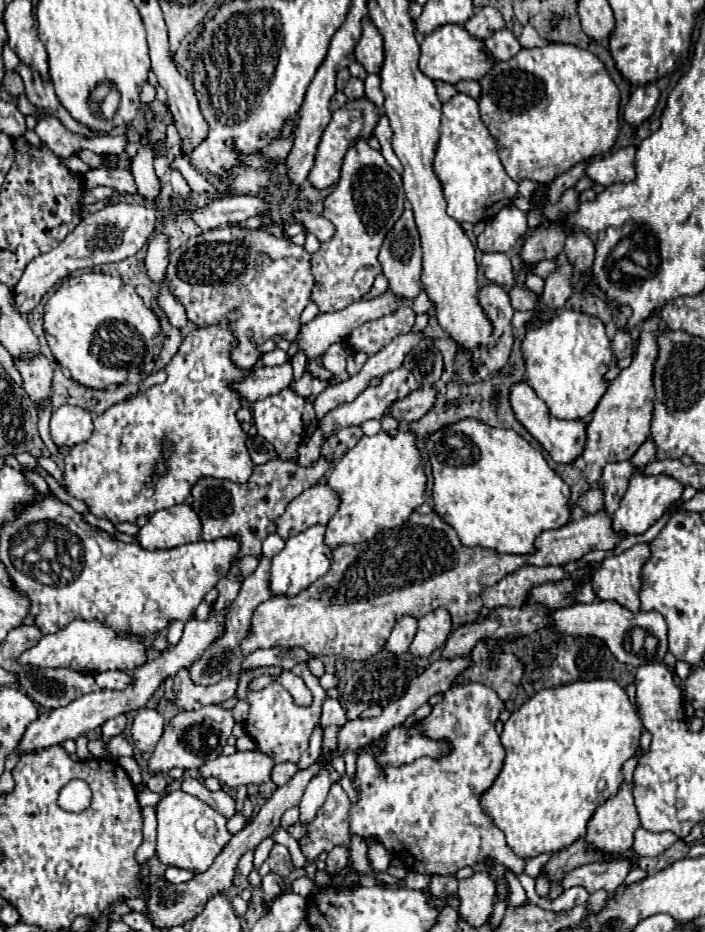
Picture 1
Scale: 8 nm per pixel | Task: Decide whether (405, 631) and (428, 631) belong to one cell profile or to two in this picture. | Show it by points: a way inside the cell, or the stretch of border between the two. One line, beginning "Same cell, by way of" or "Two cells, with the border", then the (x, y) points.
Two cells, with the border (409, 650), (409, 647), (411, 646), (411, 643), (413, 642), (415, 635), (417, 634), (418, 620)

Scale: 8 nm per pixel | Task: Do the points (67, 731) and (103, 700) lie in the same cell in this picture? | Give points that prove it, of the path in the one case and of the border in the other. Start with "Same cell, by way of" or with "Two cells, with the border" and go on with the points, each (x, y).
Same cell, by way of (82, 710)

